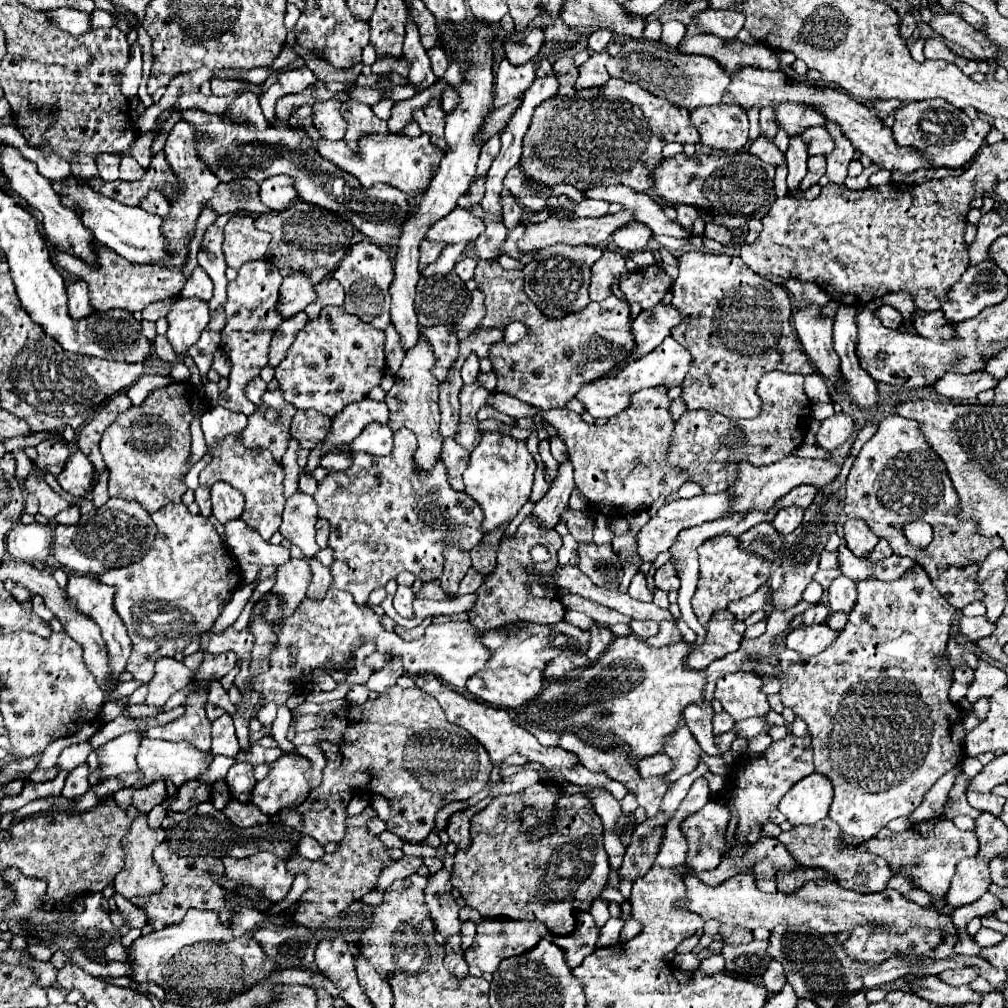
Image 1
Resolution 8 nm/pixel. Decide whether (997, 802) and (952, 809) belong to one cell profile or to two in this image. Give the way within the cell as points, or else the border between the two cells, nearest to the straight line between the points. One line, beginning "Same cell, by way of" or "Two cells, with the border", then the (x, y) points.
Two cells, with the border (969, 789), (966, 791), (968, 803), (973, 808), (975, 808), (975, 810), (980, 811), (980, 813)

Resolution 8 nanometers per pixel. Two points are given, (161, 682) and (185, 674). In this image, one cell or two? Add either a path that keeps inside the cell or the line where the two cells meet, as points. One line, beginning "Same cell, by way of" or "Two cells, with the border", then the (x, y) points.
Same cell, by way of (163, 675)

